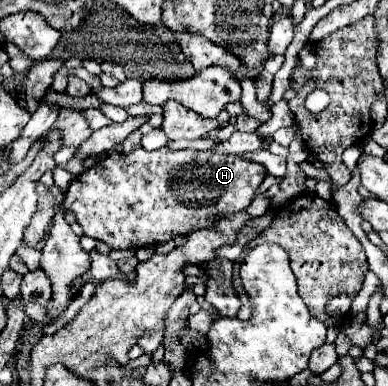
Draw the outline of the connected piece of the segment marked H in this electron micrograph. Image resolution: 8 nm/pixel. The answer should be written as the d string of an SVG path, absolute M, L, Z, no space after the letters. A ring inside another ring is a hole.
M137 146L129 154L113 152L71 182L63 206L67 212L75 214L75 220L81 224L85 236L105 242L111 250L137 250L167 242L175 236L187 236L191 230L215 226L219 218L245 210L251 204L255 190L267 176L263 164L235 154L185 150L179 158L181 162L177 162L177 172L167 174L167 148L147 152L143 146Z

